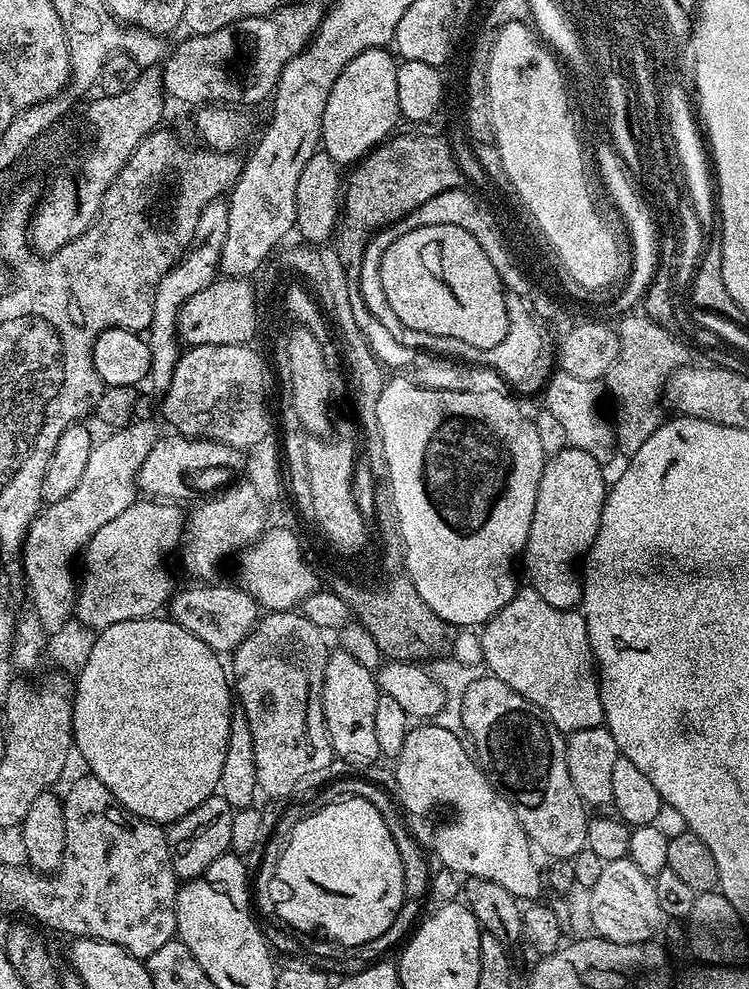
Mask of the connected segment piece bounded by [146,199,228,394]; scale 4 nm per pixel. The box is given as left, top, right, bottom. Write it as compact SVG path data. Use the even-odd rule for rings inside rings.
M223 199L210 200L200 211L200 221L196 227L196 241L184 253L182 259L171 268L158 282L158 290L154 298L154 318L151 328L147 329L146 339L148 349L152 355L152 371L150 384L157 388L157 393L164 393L170 386L170 378L176 369L182 355L182 344L178 339L178 325L180 322L180 307L184 305L198 290L206 290L220 272L220 255L226 238L228 225L228 206Z

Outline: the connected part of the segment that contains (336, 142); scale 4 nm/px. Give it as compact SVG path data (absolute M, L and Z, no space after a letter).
M375 48L358 54L338 74L338 82L334 82L330 98L326 98L320 131L323 151L330 154L337 166L355 164L393 135L392 127L401 119L396 66L397 61L388 48Z

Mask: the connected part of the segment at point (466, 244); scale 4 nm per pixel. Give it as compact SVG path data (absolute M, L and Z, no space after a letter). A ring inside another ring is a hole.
M425 222L420 229L410 230L408 234L404 234L395 242L391 243L390 248L382 256L381 276L382 292L386 298L386 302L390 302L390 307L392 307L396 315L396 323L401 329L409 328L410 333L422 336L458 338L462 342L466 342L469 346L478 346L479 348L498 346L498 342L502 342L502 338L506 338L508 320L505 284L500 280L498 270L494 268L493 263L486 256L482 244L476 241L474 234L466 234L466 230L462 230L462 226L446 226L439 222L433 222L433 224L432 222Z

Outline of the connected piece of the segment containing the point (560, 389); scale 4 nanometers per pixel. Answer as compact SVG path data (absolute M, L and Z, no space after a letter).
M556 370L548 379L543 389L543 407L558 423L566 430L566 438L571 447L578 450L586 450L595 460L607 462L612 452L617 451L616 434L609 417L600 413L600 392L602 396L602 384L598 380L587 380L586 378L574 378L571 374Z

